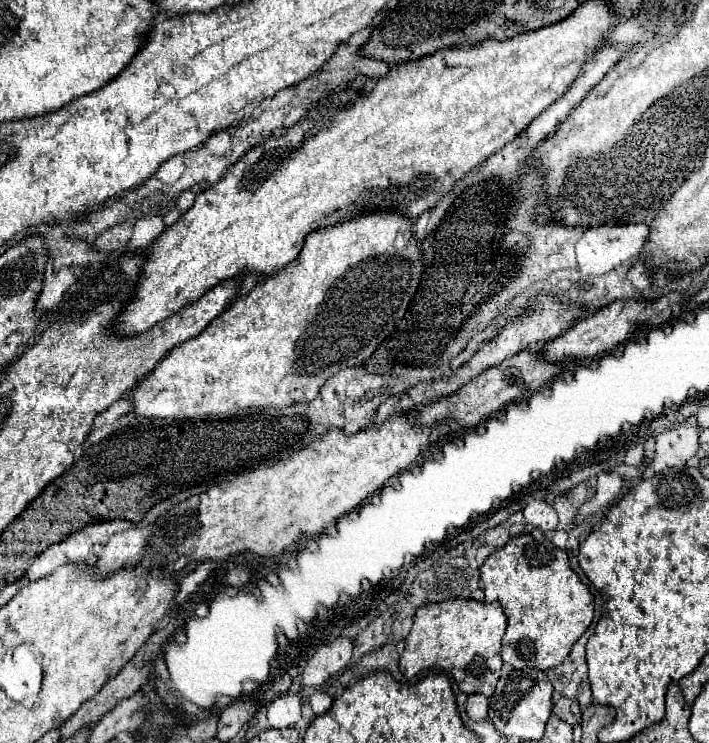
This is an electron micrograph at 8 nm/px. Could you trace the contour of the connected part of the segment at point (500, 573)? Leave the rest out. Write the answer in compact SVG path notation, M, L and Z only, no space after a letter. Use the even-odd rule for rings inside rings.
M522 534L512 538L504 548L496 550L488 556L484 566L480 568L482 590L486 594L486 602L500 602L504 614L508 616L508 628L502 638L502 662L512 664L514 668L540 668L550 670L566 660L574 642L588 630L594 618L594 598L588 586L572 572L568 566L566 550L560 550L546 536Z

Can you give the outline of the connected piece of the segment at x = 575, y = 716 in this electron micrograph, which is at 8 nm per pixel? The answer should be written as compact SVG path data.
M562 696L558 702L554 702L554 714L556 714L560 720L568 722L570 726L574 726L574 724L580 722L582 710L580 710L576 698L564 698L564 696Z

